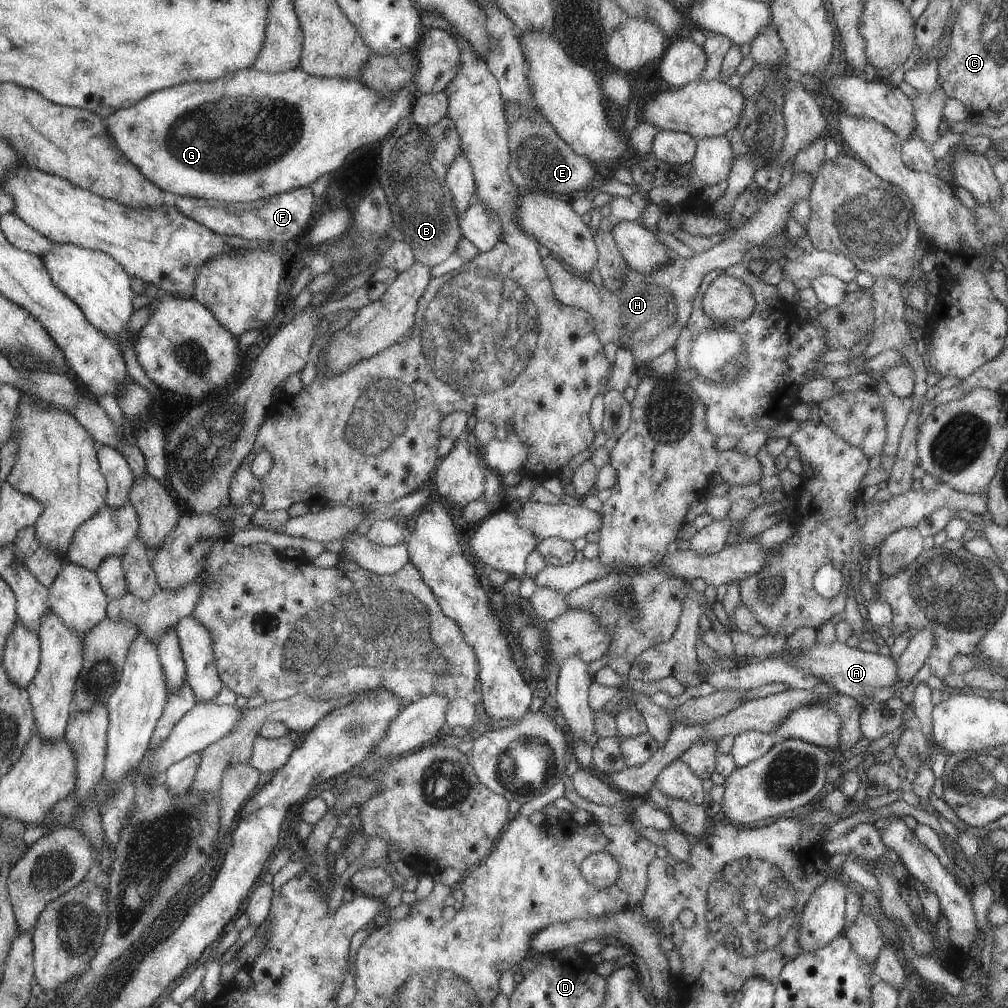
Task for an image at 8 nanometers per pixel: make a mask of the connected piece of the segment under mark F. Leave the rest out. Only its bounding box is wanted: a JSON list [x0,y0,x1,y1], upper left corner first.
[174,187,315,246]

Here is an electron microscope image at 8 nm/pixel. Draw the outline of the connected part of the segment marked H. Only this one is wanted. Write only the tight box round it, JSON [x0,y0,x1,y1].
[543,172,814,364]

